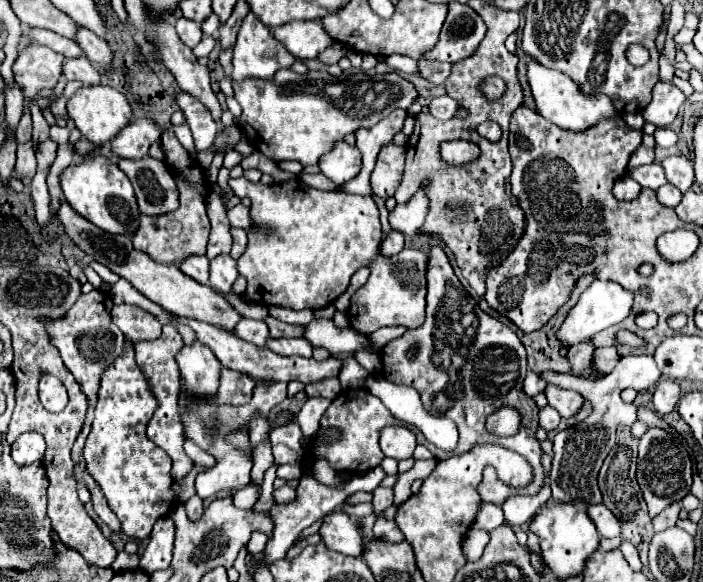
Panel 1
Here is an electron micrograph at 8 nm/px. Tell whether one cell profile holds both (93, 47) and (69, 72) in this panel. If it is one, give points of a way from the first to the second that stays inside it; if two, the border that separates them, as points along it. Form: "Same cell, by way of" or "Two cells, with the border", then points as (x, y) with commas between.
Two cells, with the border (83, 55), (86, 55), (86, 58), (88, 58), (88, 60), (90, 60), (90, 62), (101, 72), (101, 75), (104, 76)

